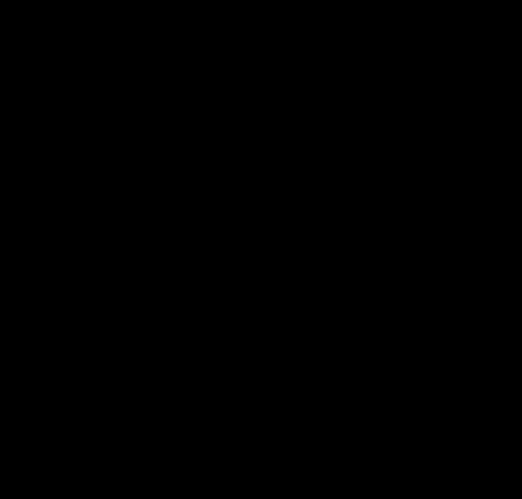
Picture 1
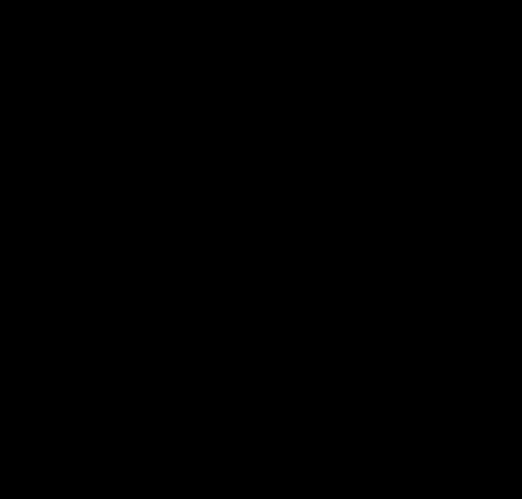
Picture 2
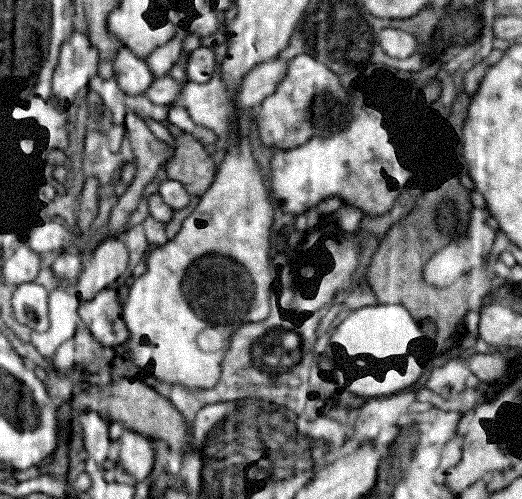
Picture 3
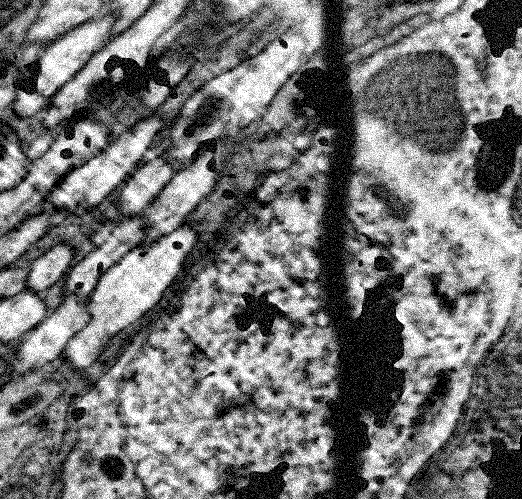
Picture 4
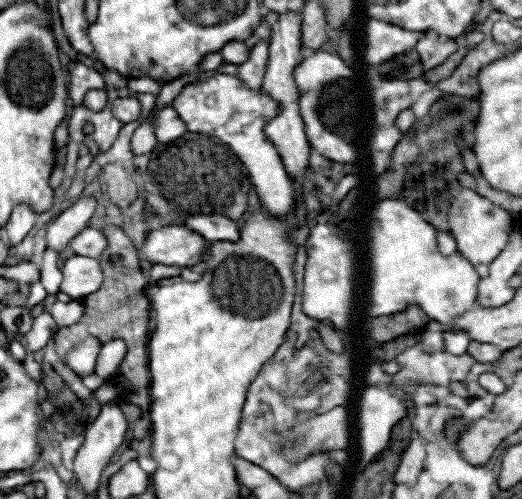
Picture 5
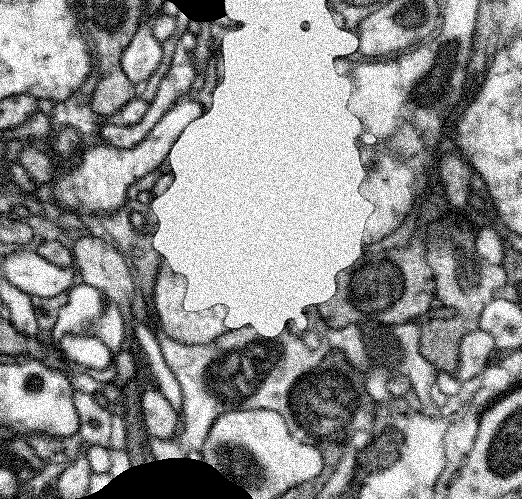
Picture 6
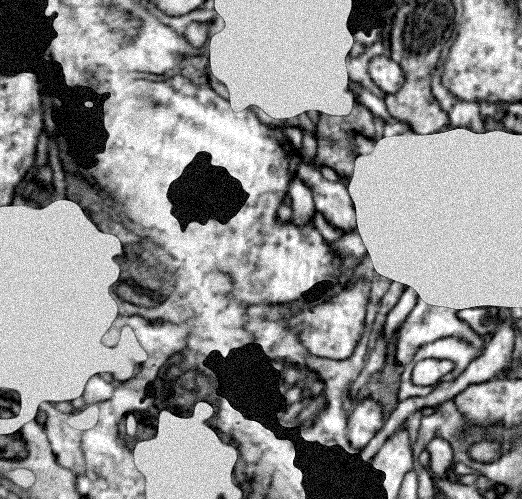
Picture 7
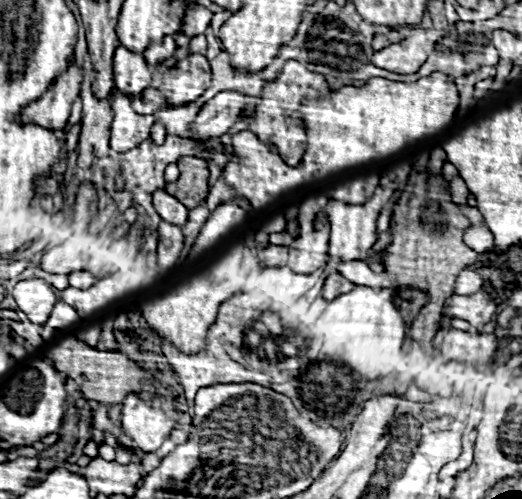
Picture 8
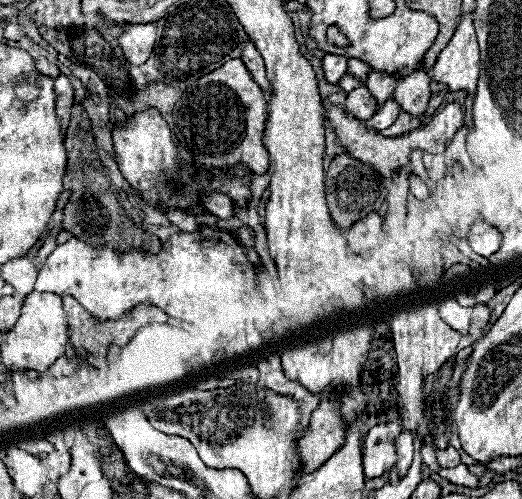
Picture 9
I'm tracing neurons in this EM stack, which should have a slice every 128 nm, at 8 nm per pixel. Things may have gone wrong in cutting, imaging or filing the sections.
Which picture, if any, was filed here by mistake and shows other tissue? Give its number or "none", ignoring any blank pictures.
4

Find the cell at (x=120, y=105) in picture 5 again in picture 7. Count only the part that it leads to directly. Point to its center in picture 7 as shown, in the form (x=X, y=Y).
(x=388, y=76)

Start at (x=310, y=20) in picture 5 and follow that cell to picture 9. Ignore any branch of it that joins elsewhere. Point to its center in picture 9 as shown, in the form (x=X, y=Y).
(x=250, y=57)

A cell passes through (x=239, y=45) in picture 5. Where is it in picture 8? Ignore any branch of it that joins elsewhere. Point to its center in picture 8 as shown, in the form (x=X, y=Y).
(x=188, y=80)

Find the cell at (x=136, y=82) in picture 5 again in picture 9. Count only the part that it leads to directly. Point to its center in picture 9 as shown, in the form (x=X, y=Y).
(x=386, y=115)

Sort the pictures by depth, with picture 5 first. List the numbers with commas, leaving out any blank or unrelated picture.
5, 9, 3, 8, 6, 7

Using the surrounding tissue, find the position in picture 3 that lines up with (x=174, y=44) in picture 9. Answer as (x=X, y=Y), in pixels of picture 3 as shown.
(x=361, y=42)

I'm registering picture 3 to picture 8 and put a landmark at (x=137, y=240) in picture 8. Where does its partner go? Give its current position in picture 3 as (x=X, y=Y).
(x=134, y=215)

